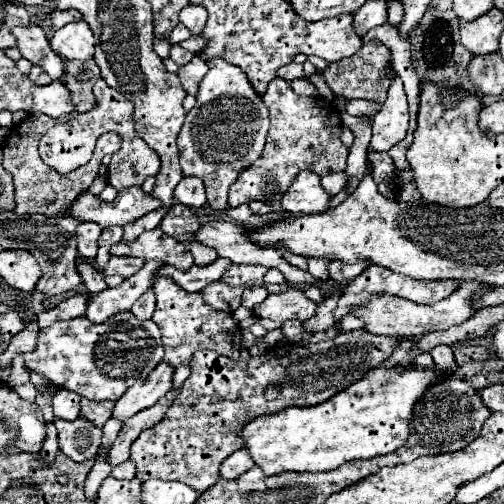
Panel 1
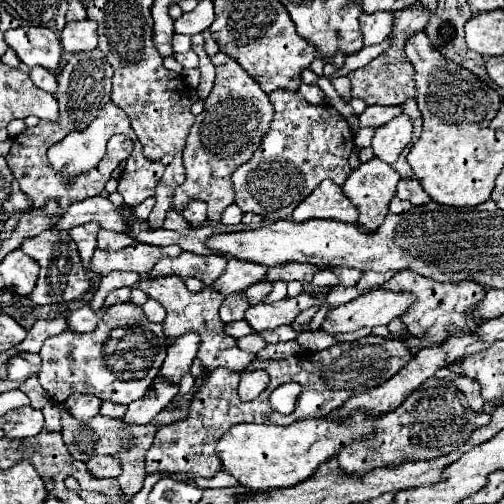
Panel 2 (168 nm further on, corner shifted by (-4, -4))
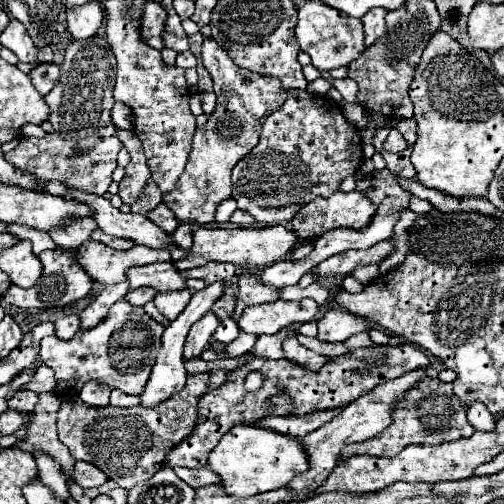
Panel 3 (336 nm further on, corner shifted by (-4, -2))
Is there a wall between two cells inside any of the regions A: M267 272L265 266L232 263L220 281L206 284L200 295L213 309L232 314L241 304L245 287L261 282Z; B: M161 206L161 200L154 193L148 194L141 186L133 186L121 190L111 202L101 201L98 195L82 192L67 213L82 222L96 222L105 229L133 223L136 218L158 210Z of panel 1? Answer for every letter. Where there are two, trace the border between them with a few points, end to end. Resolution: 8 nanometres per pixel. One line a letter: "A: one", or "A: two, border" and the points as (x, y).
A: two, border (219, 281), (229, 285), (241, 285), (244, 287)
B: one

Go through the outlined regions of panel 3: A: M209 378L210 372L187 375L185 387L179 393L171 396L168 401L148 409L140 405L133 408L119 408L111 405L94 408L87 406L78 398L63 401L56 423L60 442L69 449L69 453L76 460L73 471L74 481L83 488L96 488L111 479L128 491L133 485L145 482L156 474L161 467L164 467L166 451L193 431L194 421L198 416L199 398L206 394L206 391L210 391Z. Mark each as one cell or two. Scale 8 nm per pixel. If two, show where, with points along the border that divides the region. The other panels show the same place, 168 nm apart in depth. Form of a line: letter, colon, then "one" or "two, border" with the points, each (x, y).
A: two, border (76, 461), (81, 459), (93, 463), (109, 478)

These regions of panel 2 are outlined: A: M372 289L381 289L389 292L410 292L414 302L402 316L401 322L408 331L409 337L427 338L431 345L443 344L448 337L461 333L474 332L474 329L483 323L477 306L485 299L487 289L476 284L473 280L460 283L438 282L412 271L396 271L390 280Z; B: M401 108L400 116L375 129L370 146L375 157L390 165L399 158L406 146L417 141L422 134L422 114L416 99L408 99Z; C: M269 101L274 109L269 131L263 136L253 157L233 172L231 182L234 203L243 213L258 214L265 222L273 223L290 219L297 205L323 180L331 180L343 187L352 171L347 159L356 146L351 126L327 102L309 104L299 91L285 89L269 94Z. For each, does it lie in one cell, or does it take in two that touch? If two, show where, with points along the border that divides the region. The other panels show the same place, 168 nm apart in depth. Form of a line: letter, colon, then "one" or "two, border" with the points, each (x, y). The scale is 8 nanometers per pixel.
A: one
B: two, border (402, 113), (411, 121), (411, 139), (413, 141)
C: one

